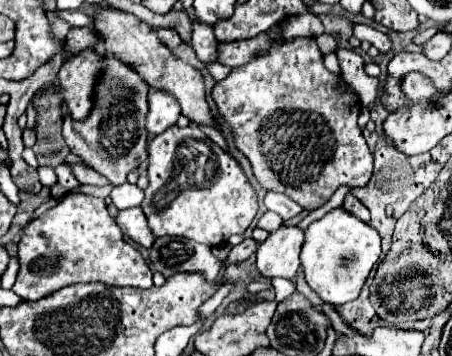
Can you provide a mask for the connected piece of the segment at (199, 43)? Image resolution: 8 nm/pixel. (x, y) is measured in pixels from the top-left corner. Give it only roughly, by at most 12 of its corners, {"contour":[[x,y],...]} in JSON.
{"contour":[[194,21],[192,47],[202,63],[216,61],[210,25]]}

